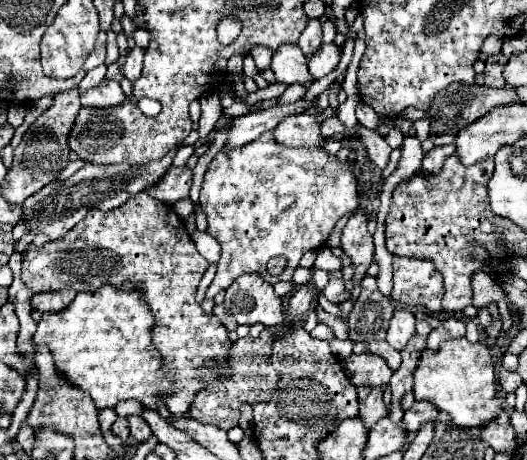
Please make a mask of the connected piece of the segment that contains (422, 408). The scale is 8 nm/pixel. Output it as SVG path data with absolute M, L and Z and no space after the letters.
M415 401L413 407L405 411L405 417L403 417L403 421L405 421L407 429L409 429L409 441L421 429L421 425L433 423L437 419L437 415L439 415L439 409L433 403L429 403L429 401Z

